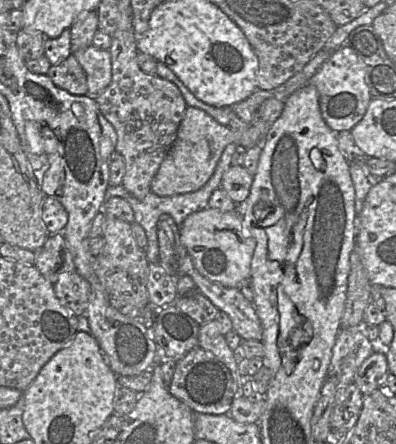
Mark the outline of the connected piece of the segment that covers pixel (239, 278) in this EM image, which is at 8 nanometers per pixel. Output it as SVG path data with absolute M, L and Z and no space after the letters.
M207 207L194 212L186 217L181 226L181 242L191 255L198 272L208 280L227 288L242 285L242 281L251 278L251 260L256 247L255 239L248 231L243 229L242 209L238 211L222 212L218 209Z

